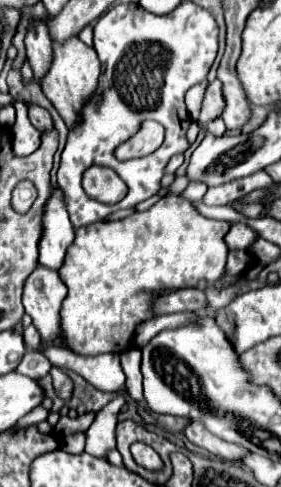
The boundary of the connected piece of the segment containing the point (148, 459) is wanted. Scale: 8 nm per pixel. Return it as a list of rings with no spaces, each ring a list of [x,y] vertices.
[[[137,442],[135,448],[133,448],[133,458],[139,466],[147,468],[147,470],[163,470],[163,460],[161,456],[147,444],[143,442]]]

